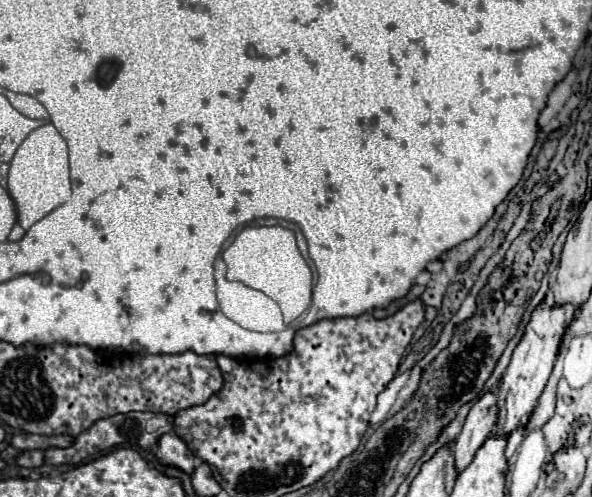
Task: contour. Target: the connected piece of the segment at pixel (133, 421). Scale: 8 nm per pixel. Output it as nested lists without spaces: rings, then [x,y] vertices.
[[[128,412],[128,414],[114,414],[110,418],[96,420],[88,430],[84,430],[82,434],[78,434],[74,438],[74,444],[70,448],[46,448],[44,462],[46,464],[80,464],[80,462],[88,460],[88,456],[98,456],[104,450],[112,450],[114,446],[122,446],[122,444],[136,444],[142,448],[150,448],[164,432],[168,432],[172,428],[172,420],[170,420],[168,426],[158,428],[152,434],[144,432],[144,424],[150,420],[150,416],[152,414],[144,414],[144,412]]]

